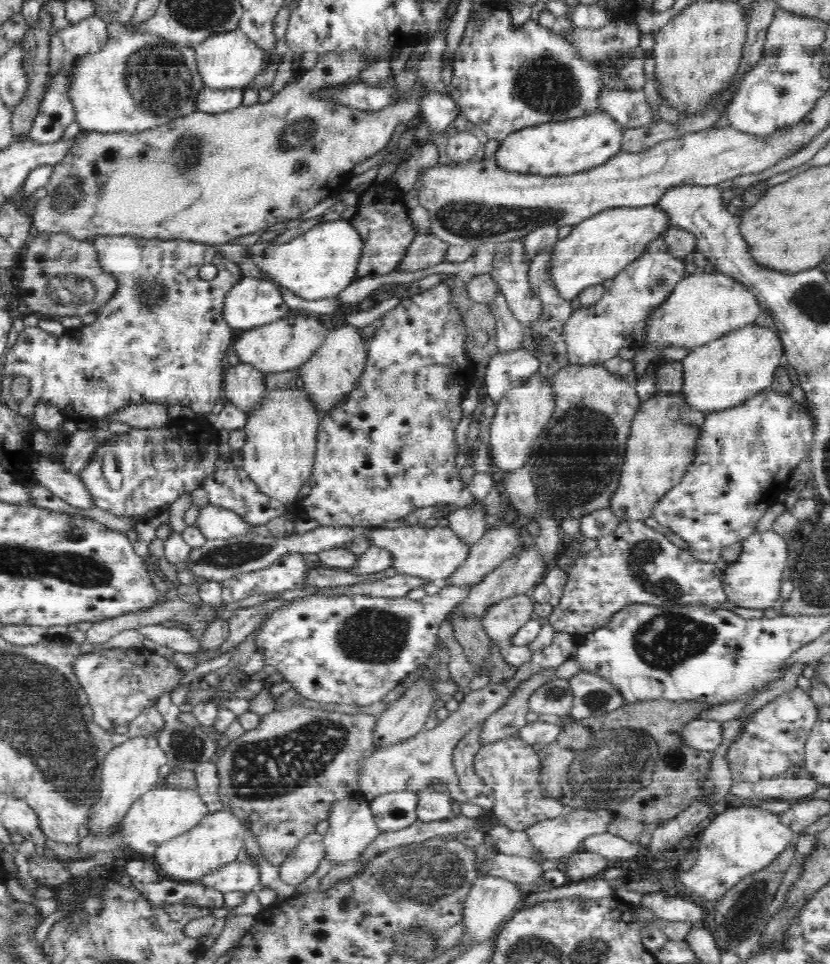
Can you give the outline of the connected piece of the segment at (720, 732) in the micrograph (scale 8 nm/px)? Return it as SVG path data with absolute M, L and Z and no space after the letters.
M708 719L694 720L682 733L688 745L712 753L724 740L724 722Z

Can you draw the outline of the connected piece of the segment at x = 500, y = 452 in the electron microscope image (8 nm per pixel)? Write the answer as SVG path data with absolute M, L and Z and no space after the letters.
M537 374L530 376L522 386L508 390L498 401L497 410L489 426L491 464L504 471L523 467L530 458L533 445L551 420L554 409L551 387Z

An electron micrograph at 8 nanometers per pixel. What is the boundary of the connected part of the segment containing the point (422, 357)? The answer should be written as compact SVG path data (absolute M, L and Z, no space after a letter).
M438 284L424 293L415 291L410 297L403 299L394 310L386 312L381 319L383 325L375 336L366 342L367 359L357 388L348 394L348 400L338 410L328 414L324 420L320 421L314 472L310 480L311 491L307 498L302 501L302 510L306 512L306 519L315 520L320 527L360 526L378 529L384 522L405 519L414 510L436 506L438 503L452 504L454 508L472 510L481 501L462 483L454 463L457 451L454 430L463 417L460 408L463 395L460 393L456 376L462 369L471 366L472 362L465 356L466 331L464 331L464 322L460 320L456 312L449 288L445 284Z

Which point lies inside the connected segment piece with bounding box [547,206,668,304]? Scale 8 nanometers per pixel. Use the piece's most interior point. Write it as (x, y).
(597, 250)

